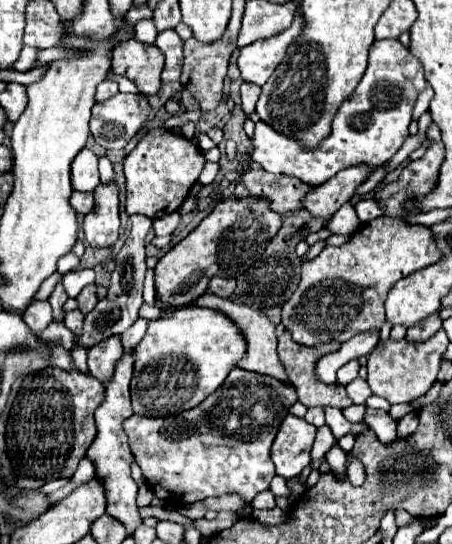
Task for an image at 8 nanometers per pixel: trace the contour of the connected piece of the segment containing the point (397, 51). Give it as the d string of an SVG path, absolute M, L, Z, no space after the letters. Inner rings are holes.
M374 40L370 48L368 68L360 84L356 86L354 94L338 108L330 136L316 150L302 152L302 146L296 140L274 132L264 122L256 122L252 160L272 174L296 176L302 182L314 186L324 184L326 178L332 178L336 172L362 162L370 164L374 170L380 164L388 162L410 136L408 124L412 120L412 110L416 98L424 88L424 70L420 62L412 58L410 50L400 44L400 40Z

